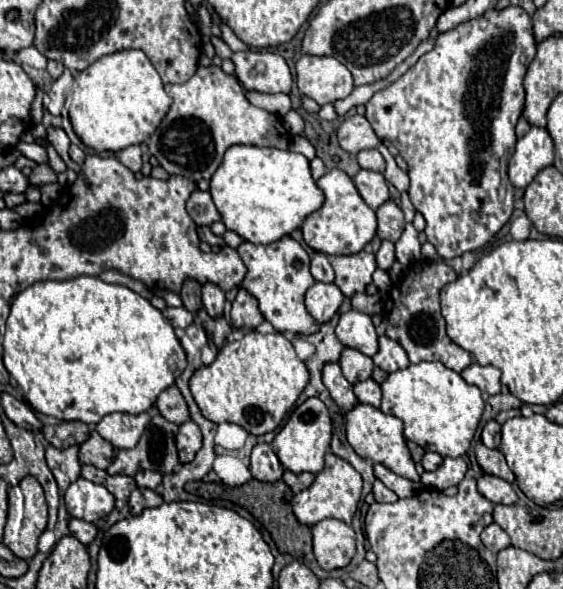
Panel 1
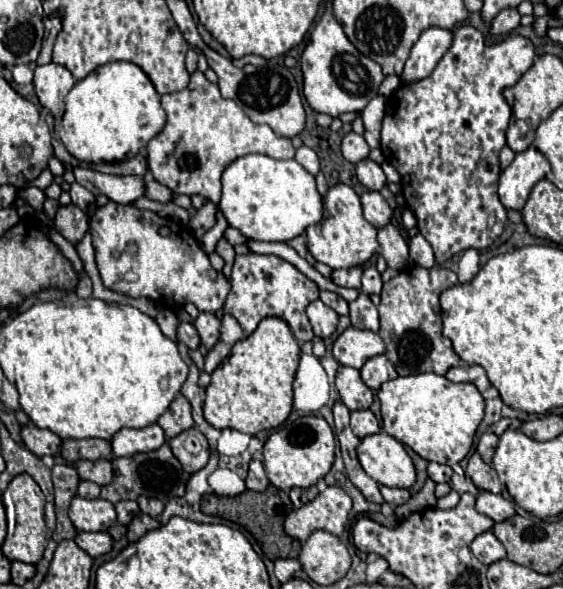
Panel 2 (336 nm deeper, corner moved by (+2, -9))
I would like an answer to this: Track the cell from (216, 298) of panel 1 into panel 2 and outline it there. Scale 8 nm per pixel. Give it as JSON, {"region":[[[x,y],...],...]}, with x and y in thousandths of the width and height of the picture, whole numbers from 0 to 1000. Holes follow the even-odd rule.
{"region":[[[355,530],[355,537],[345,543],[345,553],[352,557],[359,584],[373,594],[391,574],[391,543],[377,530]]]}

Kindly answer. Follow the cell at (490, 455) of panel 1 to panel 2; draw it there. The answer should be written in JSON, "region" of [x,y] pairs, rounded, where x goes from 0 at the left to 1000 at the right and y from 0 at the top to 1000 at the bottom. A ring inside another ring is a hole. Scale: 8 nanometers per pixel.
{"region":[[[842,767],[835,774],[831,791],[828,791],[828,808],[835,808],[838,818],[845,822],[845,829],[853,829],[853,832],[867,832],[877,839],[888,839],[888,832],[892,832],[881,798],[870,788],[863,788],[849,767]]]}

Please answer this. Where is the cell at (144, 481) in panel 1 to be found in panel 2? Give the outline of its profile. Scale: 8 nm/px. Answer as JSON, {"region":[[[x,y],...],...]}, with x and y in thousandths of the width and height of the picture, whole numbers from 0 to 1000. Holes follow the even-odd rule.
{"region":[[[249,842],[245,846],[245,856],[249,856],[249,866],[252,869],[259,869],[259,873],[266,873],[266,876],[284,876],[288,873],[288,866],[291,866],[291,852],[284,852],[281,846],[256,846],[256,842]]]}

